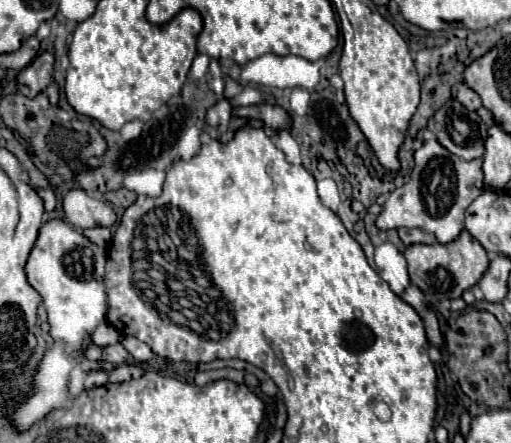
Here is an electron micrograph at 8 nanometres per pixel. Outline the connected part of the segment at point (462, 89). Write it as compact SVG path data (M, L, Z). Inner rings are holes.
M459 83L459 85L457 85L457 95L455 95L455 99L457 99L461 105L465 105L469 111L477 111L477 109L481 107L481 97L479 97L473 89L469 89L465 83Z

